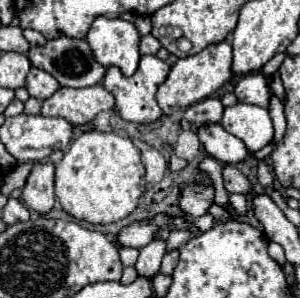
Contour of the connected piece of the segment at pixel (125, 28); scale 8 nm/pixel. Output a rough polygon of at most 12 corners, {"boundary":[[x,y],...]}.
{"boundary":[[98,16],[86,36],[94,58],[132,76],[140,34],[132,22]]}

